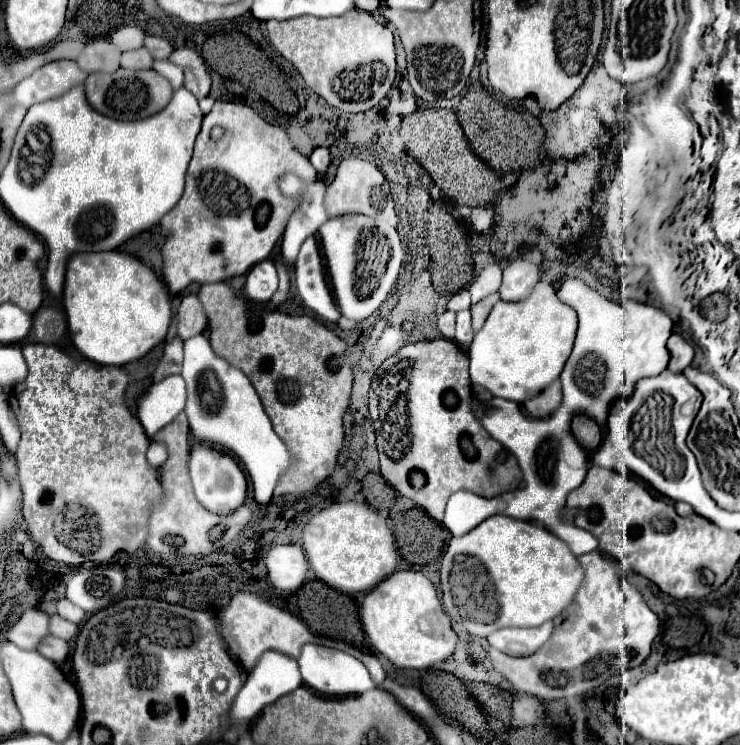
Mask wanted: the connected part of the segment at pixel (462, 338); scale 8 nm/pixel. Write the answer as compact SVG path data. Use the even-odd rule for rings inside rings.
M461 310L457 312L457 334L455 334L455 340L461 342L459 346L461 348L469 348L467 344L471 344L473 340L473 328L471 328L471 310Z

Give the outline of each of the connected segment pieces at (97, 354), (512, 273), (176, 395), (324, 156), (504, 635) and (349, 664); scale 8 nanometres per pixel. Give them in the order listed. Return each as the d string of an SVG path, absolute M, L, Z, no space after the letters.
M81 252L69 258L63 306L69 336L81 356L103 366L121 366L143 358L167 336L173 296L151 268L121 252Z
M513 260L505 270L503 270L503 284L499 288L501 300L507 302L517 302L525 300L539 282L539 266L535 266L529 260Z
M179 374L149 386L137 404L137 418L149 438L169 424L185 406L185 382Z
M315 148L313 154L309 156L309 160L311 160L313 168L317 170L317 174L325 174L327 168L329 168L329 162L331 162L329 150L327 150L327 148Z
M553 622L537 628L501 628L493 632L487 640L489 646L509 654L509 656L531 656L535 654L551 636Z
M305 644L301 656L299 656L299 668L301 668L301 676L305 686L309 686L311 690L325 694L325 696L349 696L349 694L363 694L371 688L375 688L367 668L363 666L361 660L341 652L341 650L333 650L327 646L317 646L317 644Z

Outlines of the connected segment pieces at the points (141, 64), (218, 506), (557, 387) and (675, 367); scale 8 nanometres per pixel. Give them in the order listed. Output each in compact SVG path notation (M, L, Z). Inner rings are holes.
M147 48L129 50L129 52L123 52L121 66L131 68L131 70L149 70L149 68L153 68L153 56L149 54Z
M199 444L199 446L195 446L195 454L189 460L189 474L191 474L191 482L195 488L197 500L209 512L219 514L219 516L229 516L245 504L247 480L245 480L241 468L237 466L237 462L229 454L223 454L205 444Z
M555 380L553 384L549 384L541 394L533 396L531 400L525 402L527 412L533 418L547 418L551 416L563 402L563 392L561 392L561 382Z
M673 334L669 338L669 352L671 352L671 362L669 362L669 370L671 372L683 372L691 360L693 360L693 346L679 334Z

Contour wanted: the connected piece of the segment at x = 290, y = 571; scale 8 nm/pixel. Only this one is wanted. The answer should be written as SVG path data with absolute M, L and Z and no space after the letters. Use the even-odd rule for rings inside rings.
M297 544L273 546L265 556L265 566L271 584L287 592L295 592L305 582L305 574L309 570L305 552Z

